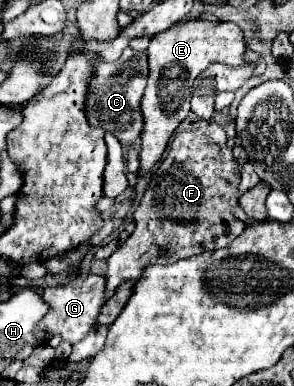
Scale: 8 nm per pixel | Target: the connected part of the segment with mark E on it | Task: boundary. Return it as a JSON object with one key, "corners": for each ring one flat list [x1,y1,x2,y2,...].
{"corners":[[193,18,179,22,169,30,151,38,151,44,147,48,149,80,141,98,145,128,141,134,143,148,139,154,139,162,141,162,139,172,147,172,161,158,171,134,181,124,181,120,187,118,187,114,191,112,189,104,191,104,191,88,195,78,211,62,223,62,229,66,247,64,243,60,243,52,245,52,243,32,233,22,211,22,203,18]]}

